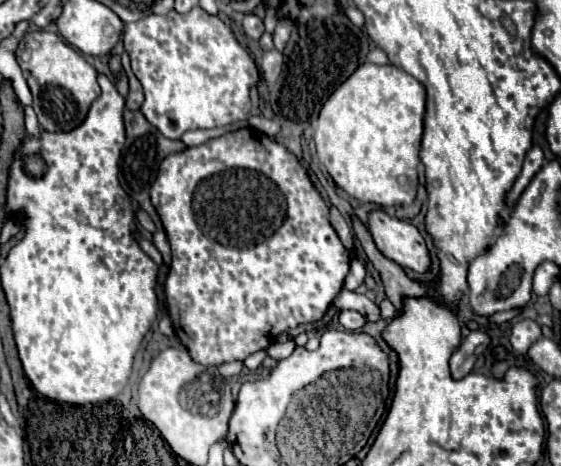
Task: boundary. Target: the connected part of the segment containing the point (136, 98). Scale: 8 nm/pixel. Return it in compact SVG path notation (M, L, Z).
M123 54L123 70L129 78L129 96L127 96L127 108L129 110L139 110L141 104L143 104L143 88L139 84L139 80L135 78L135 74L131 72L129 68L129 62L127 62L127 54Z

